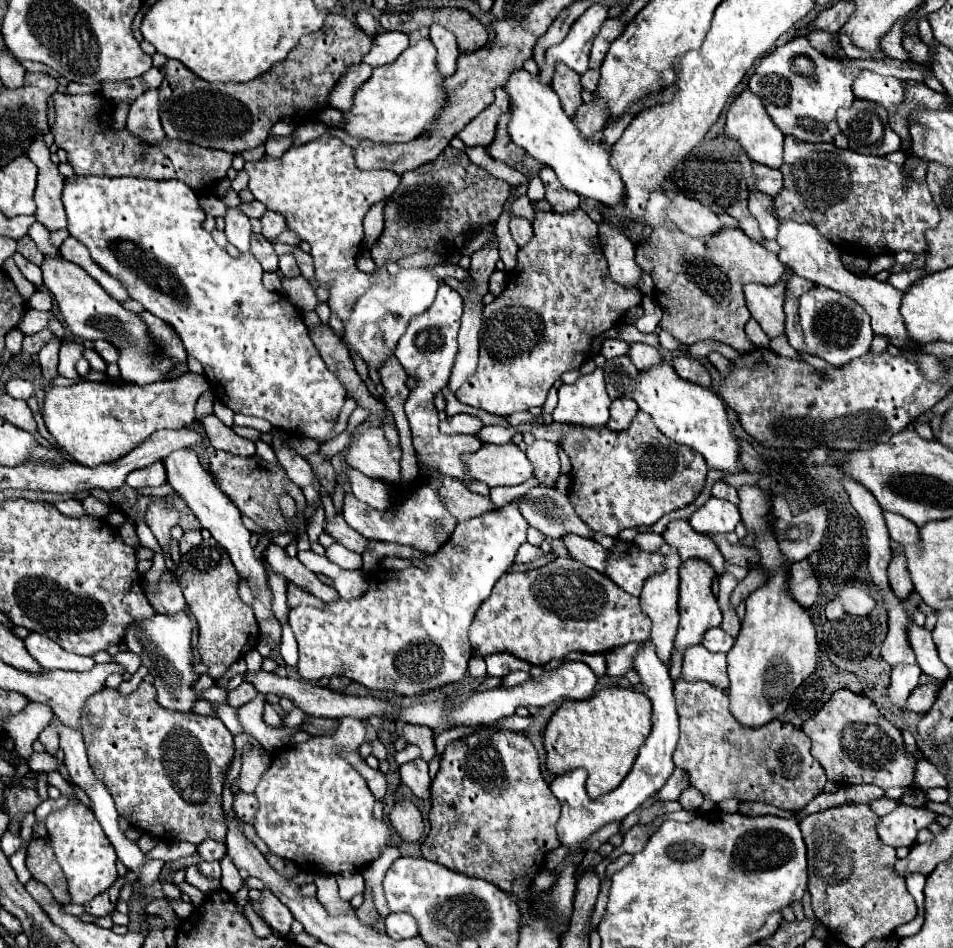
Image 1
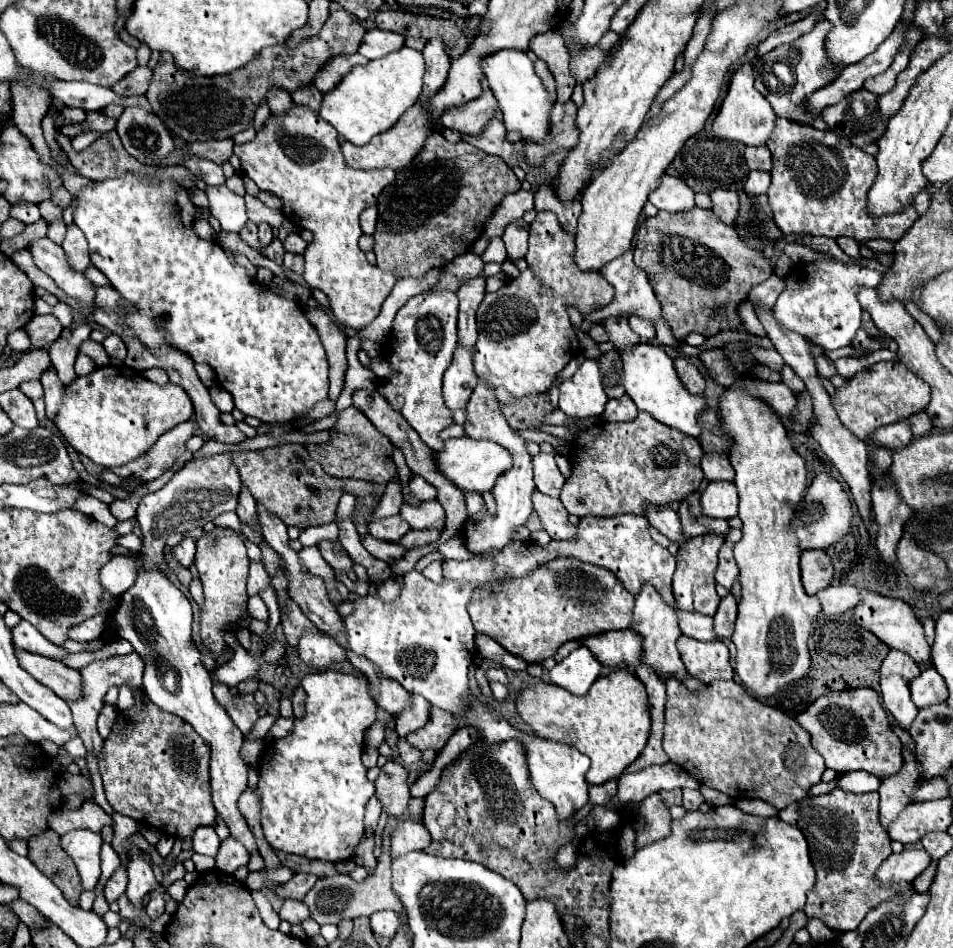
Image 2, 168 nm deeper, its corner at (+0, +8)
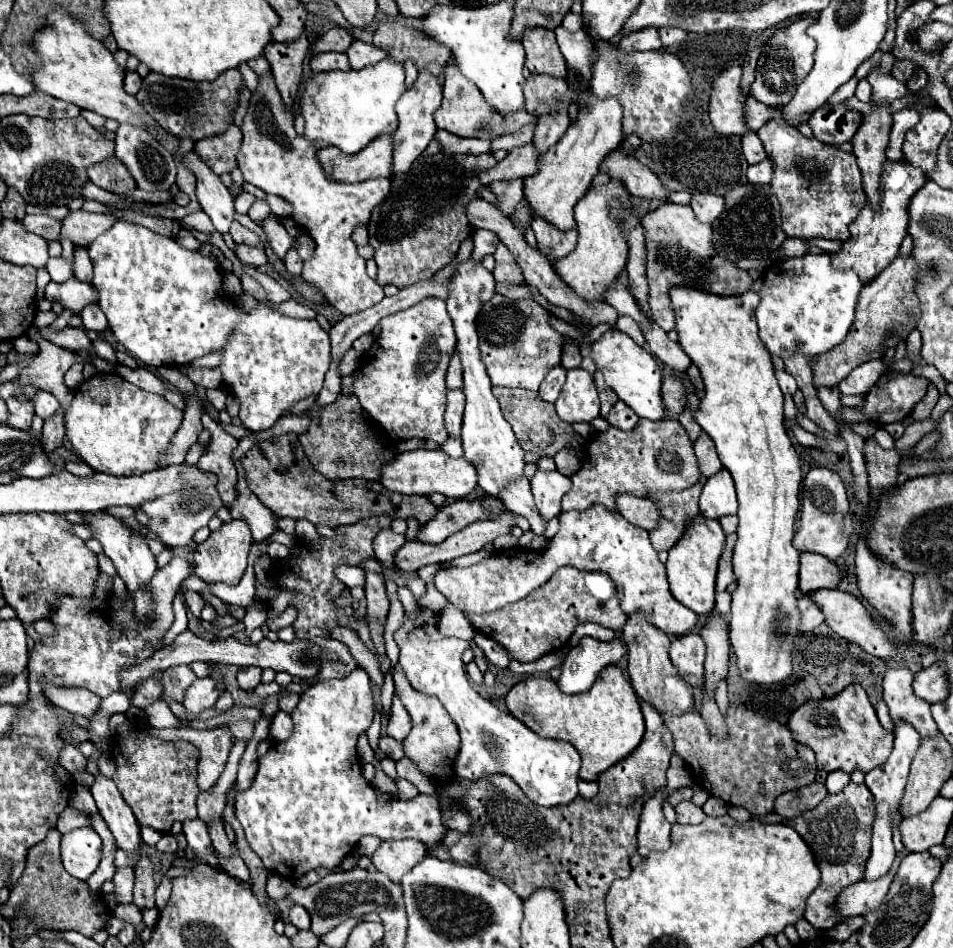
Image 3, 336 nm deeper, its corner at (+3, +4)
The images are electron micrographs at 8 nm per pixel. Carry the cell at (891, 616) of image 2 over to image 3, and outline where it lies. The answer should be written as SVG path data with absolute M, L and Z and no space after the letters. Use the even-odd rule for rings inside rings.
M817 590L817 592L809 592L807 594L823 612L825 616L825 624L843 640L849 640L857 646L861 646L867 654L871 656L879 656L879 658L891 658L893 652L897 650L897 646L889 640L885 640L885 632L877 626L877 622L869 616L869 612L865 610L865 606L851 594L843 592L843 590Z

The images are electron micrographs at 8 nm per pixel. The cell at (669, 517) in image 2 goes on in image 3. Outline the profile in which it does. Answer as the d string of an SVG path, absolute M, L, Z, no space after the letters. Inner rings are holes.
M617 494L615 500L617 512L631 524L641 526L643 530L653 530L657 526L657 508L649 498L639 498L633 494Z

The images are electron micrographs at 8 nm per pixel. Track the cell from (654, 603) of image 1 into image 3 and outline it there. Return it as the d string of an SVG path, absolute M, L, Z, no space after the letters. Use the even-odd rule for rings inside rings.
M633 614L623 628L623 638L629 646L629 682L639 700L645 700L665 716L681 716L685 712L691 712L693 688L677 676L677 668L673 668L669 660L669 636L659 628L653 628L641 614Z

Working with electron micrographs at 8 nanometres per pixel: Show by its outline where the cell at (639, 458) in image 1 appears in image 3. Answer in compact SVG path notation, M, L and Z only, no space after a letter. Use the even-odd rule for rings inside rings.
M641 418L631 432L609 428L589 442L581 470L571 476L573 488L563 496L563 510L585 510L595 504L615 510L615 494L619 492L635 492L635 496L647 498L649 490L685 490L699 478L701 472L693 454L693 442L685 428L671 418Z

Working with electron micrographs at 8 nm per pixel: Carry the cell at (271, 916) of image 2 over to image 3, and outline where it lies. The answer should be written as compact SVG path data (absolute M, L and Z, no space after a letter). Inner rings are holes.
M201 818L185 820L183 822L183 834L187 838L187 844L195 850L195 860L201 860L209 866L219 868L219 862L211 852L211 840L207 834L207 824Z

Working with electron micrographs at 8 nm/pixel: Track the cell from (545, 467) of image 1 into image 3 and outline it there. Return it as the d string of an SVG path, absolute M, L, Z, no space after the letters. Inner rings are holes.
M537 470L531 478L535 506L543 520L551 520L561 512L561 498L571 490L571 480L561 472Z

